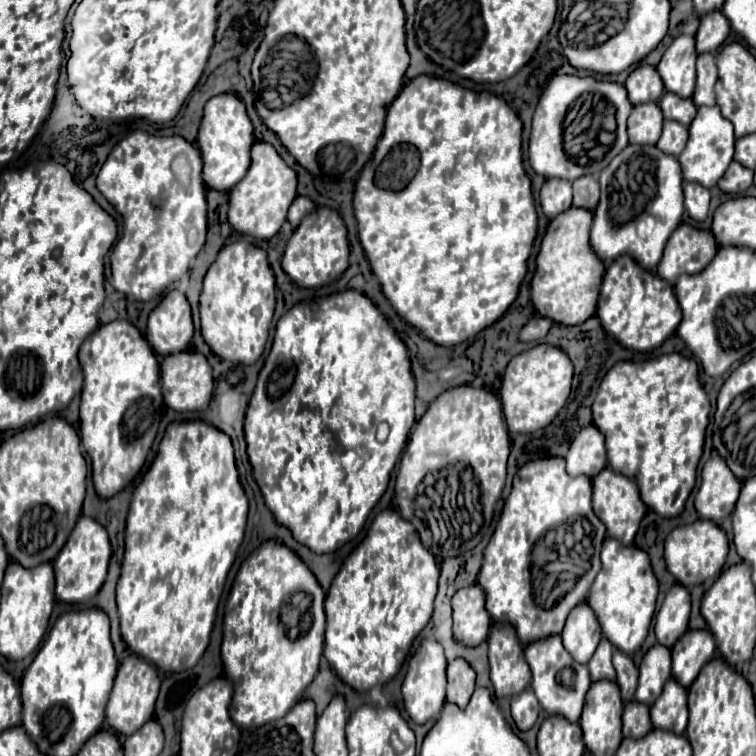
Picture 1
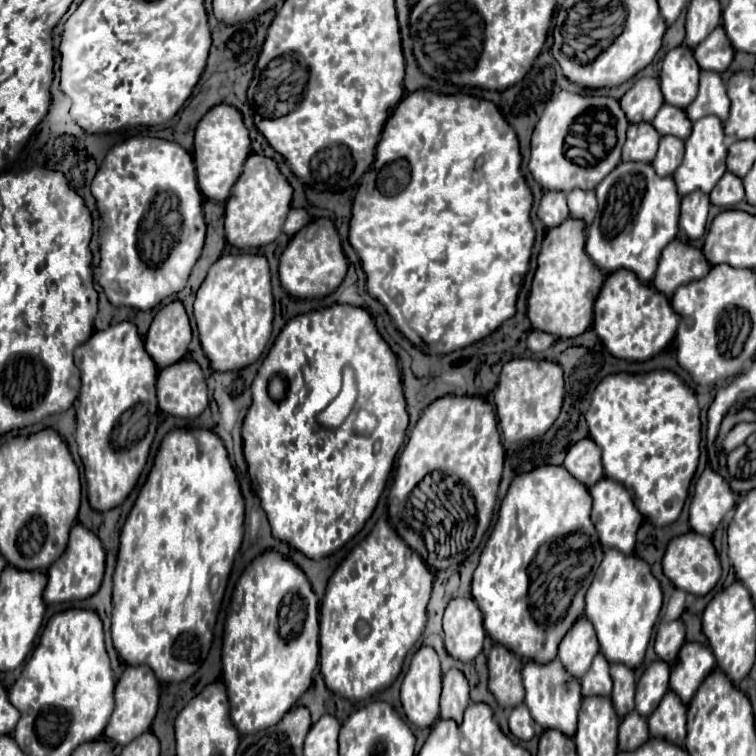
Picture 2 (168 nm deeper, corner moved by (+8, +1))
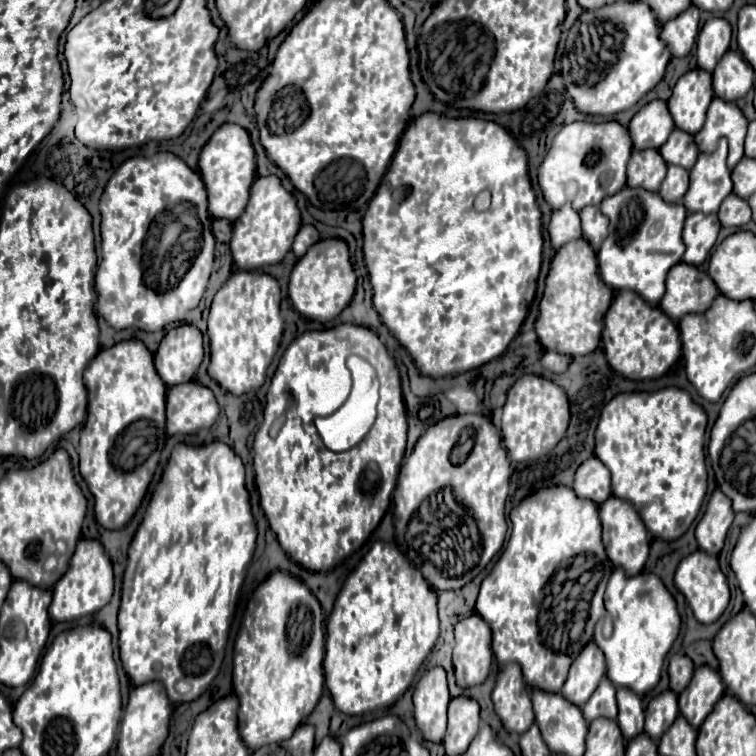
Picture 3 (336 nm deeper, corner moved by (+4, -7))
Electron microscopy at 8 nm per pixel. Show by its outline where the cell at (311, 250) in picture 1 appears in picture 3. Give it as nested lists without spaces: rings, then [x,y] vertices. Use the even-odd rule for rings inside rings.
[[[321,240],[309,248],[309,252],[295,264],[289,278],[289,298],[299,314],[309,320],[329,322],[337,318],[343,308],[351,302],[357,286],[357,276],[353,272],[349,250],[343,240]]]

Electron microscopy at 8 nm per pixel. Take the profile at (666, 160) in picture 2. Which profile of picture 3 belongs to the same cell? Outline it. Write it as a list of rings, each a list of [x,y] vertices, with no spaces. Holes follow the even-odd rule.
[[[669,166],[659,196],[669,204],[681,204],[681,198],[685,196],[687,188],[689,188],[689,172],[679,166]]]

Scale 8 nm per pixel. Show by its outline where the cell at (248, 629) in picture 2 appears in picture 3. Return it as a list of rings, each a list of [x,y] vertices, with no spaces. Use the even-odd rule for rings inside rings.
[[[273,572],[249,600],[249,624],[235,646],[233,656],[233,688],[239,698],[239,734],[249,750],[259,750],[265,744],[289,740],[295,728],[317,706],[323,692],[323,616],[317,598],[297,578],[285,572]],[[295,604],[313,606],[311,648],[303,648],[301,656],[291,656],[287,646],[287,620]]]

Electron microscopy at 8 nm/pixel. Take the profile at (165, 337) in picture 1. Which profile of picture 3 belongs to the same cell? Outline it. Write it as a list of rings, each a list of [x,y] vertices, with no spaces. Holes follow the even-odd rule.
[[[181,324],[169,330],[155,354],[155,368],[167,386],[191,382],[201,362],[203,336],[199,328],[191,324]]]

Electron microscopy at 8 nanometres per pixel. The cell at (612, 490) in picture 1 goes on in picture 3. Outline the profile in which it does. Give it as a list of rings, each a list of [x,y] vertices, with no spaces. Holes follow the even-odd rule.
[[[611,496],[607,504],[601,504],[599,514],[601,514],[601,526],[603,526],[603,546],[609,560],[613,562],[613,566],[623,568],[627,576],[639,574],[647,562],[649,544],[651,544],[641,516],[635,512],[635,508],[631,508],[631,504],[627,504],[627,500],[619,500],[617,496]]]

